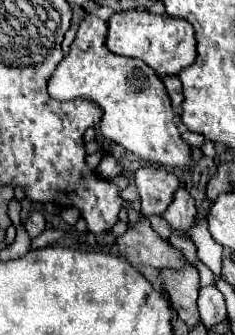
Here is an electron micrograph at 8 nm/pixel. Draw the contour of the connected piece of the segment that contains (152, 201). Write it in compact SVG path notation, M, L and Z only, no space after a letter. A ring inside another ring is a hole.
M145 165L135 171L135 183L141 197L141 215L163 215L171 205L179 179L159 165Z

